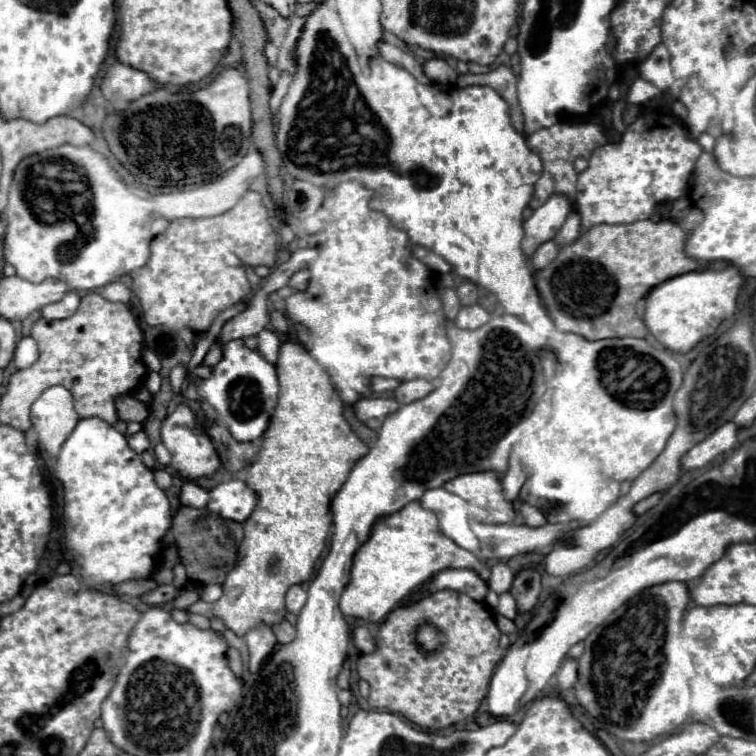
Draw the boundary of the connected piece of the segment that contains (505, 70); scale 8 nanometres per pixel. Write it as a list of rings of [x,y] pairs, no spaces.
[[[500,65],[498,69],[484,73],[484,75],[458,75],[456,81],[458,87],[468,87],[468,85],[488,85],[494,87],[494,91],[498,91],[498,95],[502,95],[502,99],[506,99],[506,103],[510,105],[510,115],[512,115],[512,125],[516,131],[522,133],[524,127],[524,119],[522,119],[522,111],[518,105],[518,97],[516,97],[516,75],[512,73],[510,67]]]

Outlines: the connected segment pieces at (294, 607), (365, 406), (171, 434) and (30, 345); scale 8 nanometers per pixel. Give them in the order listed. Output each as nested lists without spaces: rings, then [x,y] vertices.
[[[302,585],[290,587],[288,593],[286,593],[286,609],[288,609],[290,613],[298,615],[300,609],[304,607],[304,603],[306,603],[306,589],[304,589]]]
[[[360,397],[352,405],[354,415],[370,429],[380,429],[386,415],[390,415],[390,411],[396,411],[398,407],[398,401],[392,397]]]
[[[178,405],[160,425],[160,433],[162,433],[162,443],[166,445],[166,449],[172,453],[172,467],[184,477],[184,479],[198,479],[198,477],[206,477],[212,475],[218,467],[220,467],[220,457],[216,451],[214,441],[208,437],[208,433],[204,431],[204,427],[196,421],[194,411],[186,405]]]
[[[22,337],[16,345],[16,353],[14,353],[14,365],[18,369],[26,369],[30,365],[34,365],[38,361],[38,347],[36,341],[32,337]]]

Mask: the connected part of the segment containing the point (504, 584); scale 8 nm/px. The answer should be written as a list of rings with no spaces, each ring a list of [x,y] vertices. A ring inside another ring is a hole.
[[[496,563],[490,575],[490,589],[494,589],[496,593],[506,593],[512,585],[512,579],[514,579],[514,571],[506,563]]]

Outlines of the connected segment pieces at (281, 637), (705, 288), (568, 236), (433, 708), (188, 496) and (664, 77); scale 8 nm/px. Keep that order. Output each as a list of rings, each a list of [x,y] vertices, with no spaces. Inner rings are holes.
[[[282,621],[282,623],[274,625],[272,631],[274,631],[274,635],[278,637],[278,643],[280,643],[280,645],[286,645],[286,643],[290,643],[290,641],[296,637],[296,629],[294,629],[288,621]]]
[[[736,267],[722,271],[692,271],[672,277],[654,287],[646,297],[644,323],[648,331],[674,353],[688,353],[698,341],[712,335],[718,325],[736,311],[736,297],[742,287],[742,275]]]
[[[570,213],[570,217],[566,219],[564,227],[558,231],[556,235],[556,243],[558,245],[568,245],[572,243],[574,239],[578,239],[578,235],[582,233],[582,227],[580,227],[580,217],[578,213]]]
[[[442,589],[442,591],[430,593],[426,597],[420,597],[418,601],[406,599],[380,625],[380,633],[376,635],[376,643],[378,643],[376,651],[358,657],[358,675],[360,675],[360,679],[368,681],[368,685],[370,685],[368,705],[372,709],[398,713],[398,715],[406,717],[408,721],[412,721],[420,727],[426,727],[426,729],[434,729],[434,731],[436,731],[436,723],[438,723],[438,729],[442,729],[442,727],[464,721],[466,717],[474,715],[476,709],[480,707],[482,699],[486,697],[486,687],[490,683],[490,675],[494,673],[498,659],[502,659],[502,655],[504,655],[504,651],[498,645],[500,635],[502,633],[492,617],[492,613],[486,609],[486,605],[470,599],[464,593],[458,593],[452,589]],[[424,621],[430,621],[440,631],[446,631],[448,641],[436,653],[424,653],[414,645],[414,631]]]
[[[184,483],[184,485],[182,485],[182,489],[180,489],[180,497],[178,497],[180,505],[196,507],[196,509],[206,507],[208,499],[210,499],[210,493],[208,493],[206,489],[202,489],[202,487],[198,487],[198,485],[194,485],[194,483]]]
[[[664,43],[656,45],[652,53],[640,63],[640,77],[654,83],[658,89],[670,89],[676,83],[670,69],[670,53]]]

